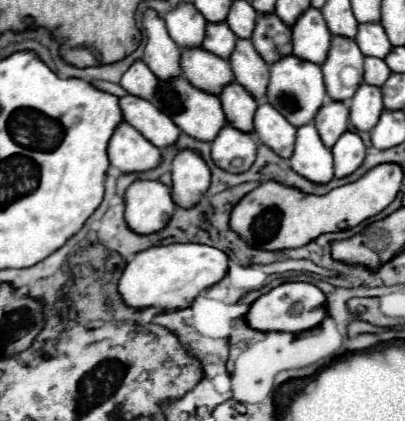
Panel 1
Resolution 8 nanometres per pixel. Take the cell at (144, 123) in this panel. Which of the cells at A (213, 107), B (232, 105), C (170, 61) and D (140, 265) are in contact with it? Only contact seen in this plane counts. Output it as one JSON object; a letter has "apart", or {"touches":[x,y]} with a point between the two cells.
{"A":{"touches":[166,114]},"B":"apart","C":"apart","D":"apart"}

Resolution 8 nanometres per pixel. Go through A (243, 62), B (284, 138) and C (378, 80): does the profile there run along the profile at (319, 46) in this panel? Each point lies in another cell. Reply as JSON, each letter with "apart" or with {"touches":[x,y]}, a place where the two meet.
{"A":"apart","B":"apart","C":"apart"}

